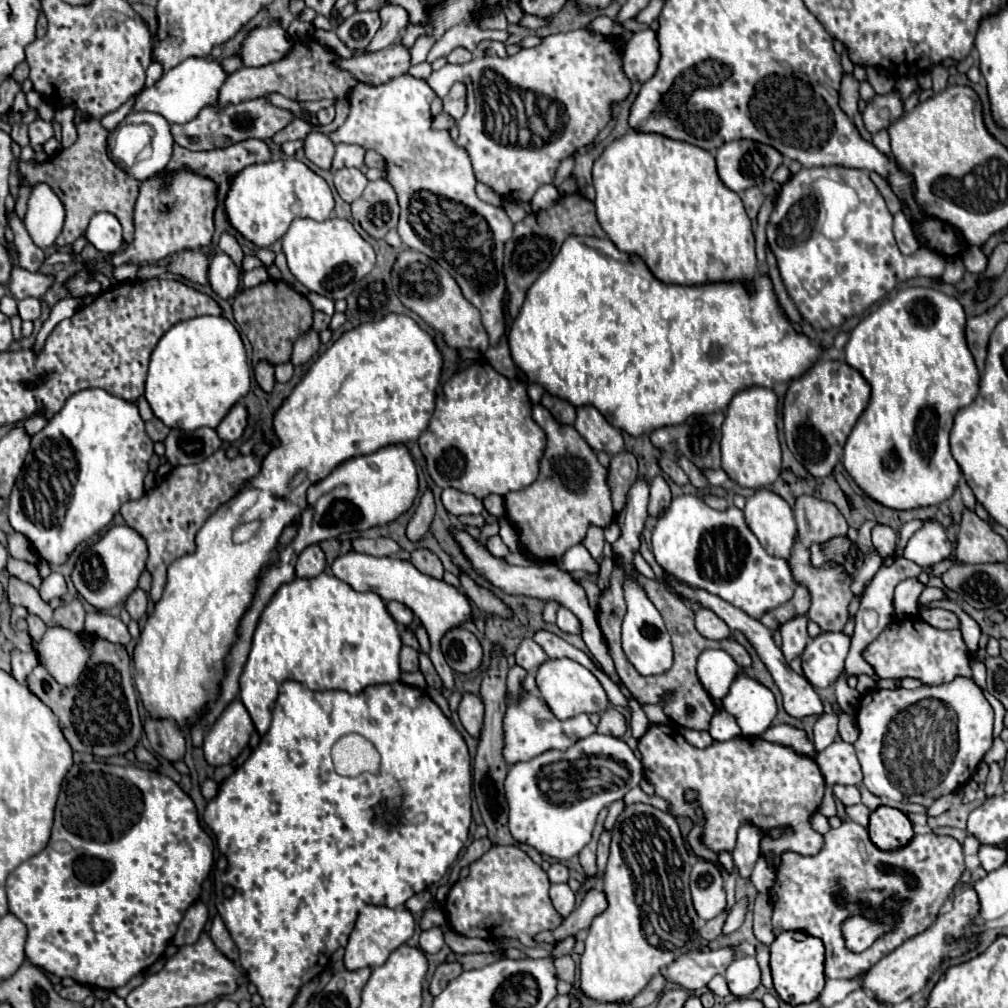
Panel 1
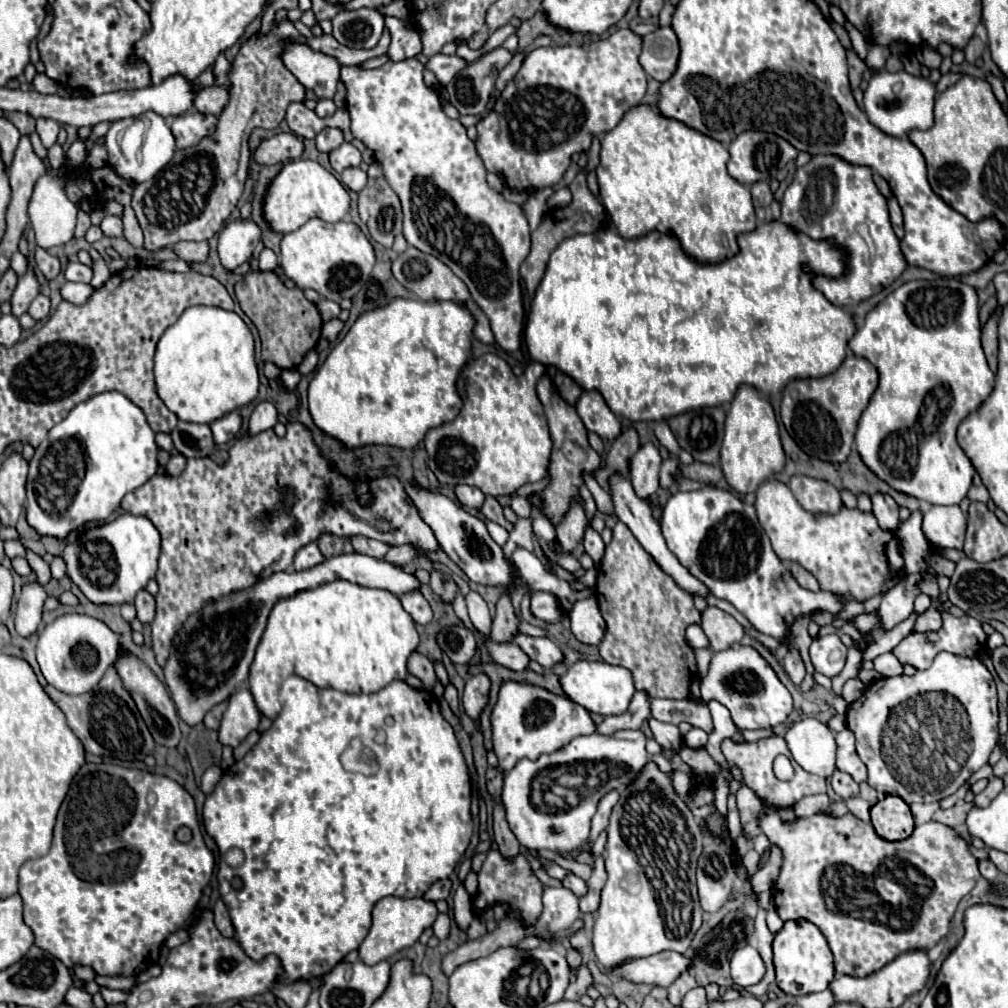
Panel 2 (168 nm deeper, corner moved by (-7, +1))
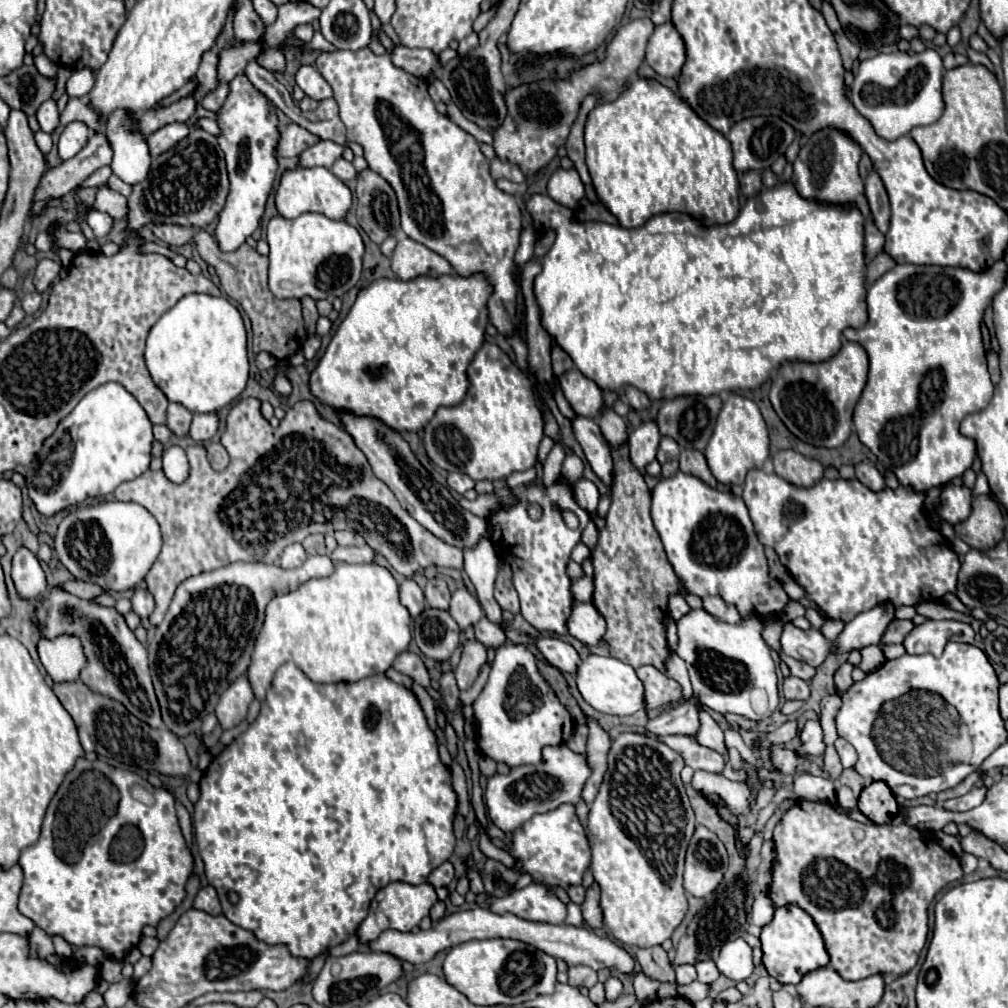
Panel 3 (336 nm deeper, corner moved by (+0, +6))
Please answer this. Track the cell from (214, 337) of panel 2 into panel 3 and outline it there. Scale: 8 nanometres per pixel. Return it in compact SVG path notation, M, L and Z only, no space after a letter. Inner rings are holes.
M186 294L150 328L146 364L170 402L178 402L194 414L228 406L248 382L246 330L240 312L222 296Z

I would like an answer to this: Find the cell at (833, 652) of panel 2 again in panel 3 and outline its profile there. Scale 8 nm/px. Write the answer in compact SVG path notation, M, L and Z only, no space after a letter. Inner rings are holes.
M792 622L784 624L780 646L786 656L802 660L810 666L820 666L830 656L830 642L816 628L804 632Z

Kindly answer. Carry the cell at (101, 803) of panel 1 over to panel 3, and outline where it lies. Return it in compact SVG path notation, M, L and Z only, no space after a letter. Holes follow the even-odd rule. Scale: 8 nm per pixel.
M80 758L66 774L46 810L38 842L22 850L18 864L24 870L24 886L18 904L24 916L34 920L34 924L44 928L50 936L60 934L74 946L98 946L118 960L138 944L146 924L156 926L158 920L174 912L186 896L184 884L194 866L178 826L172 794L150 786L132 772L86 758ZM134 786L140 786L148 796L144 800L132 796L130 790Z

